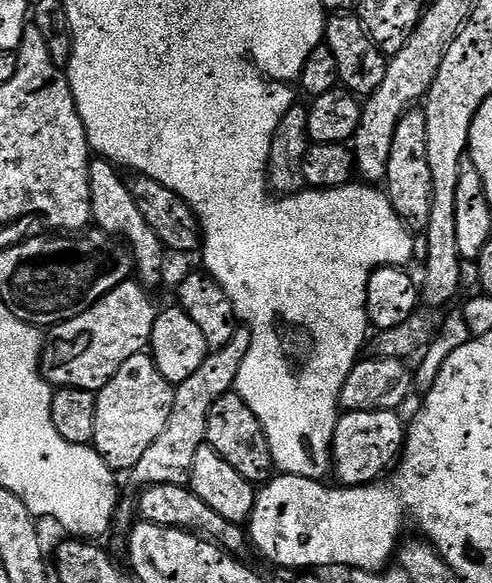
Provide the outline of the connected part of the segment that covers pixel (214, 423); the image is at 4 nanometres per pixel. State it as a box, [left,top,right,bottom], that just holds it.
[206,393,274,485]

